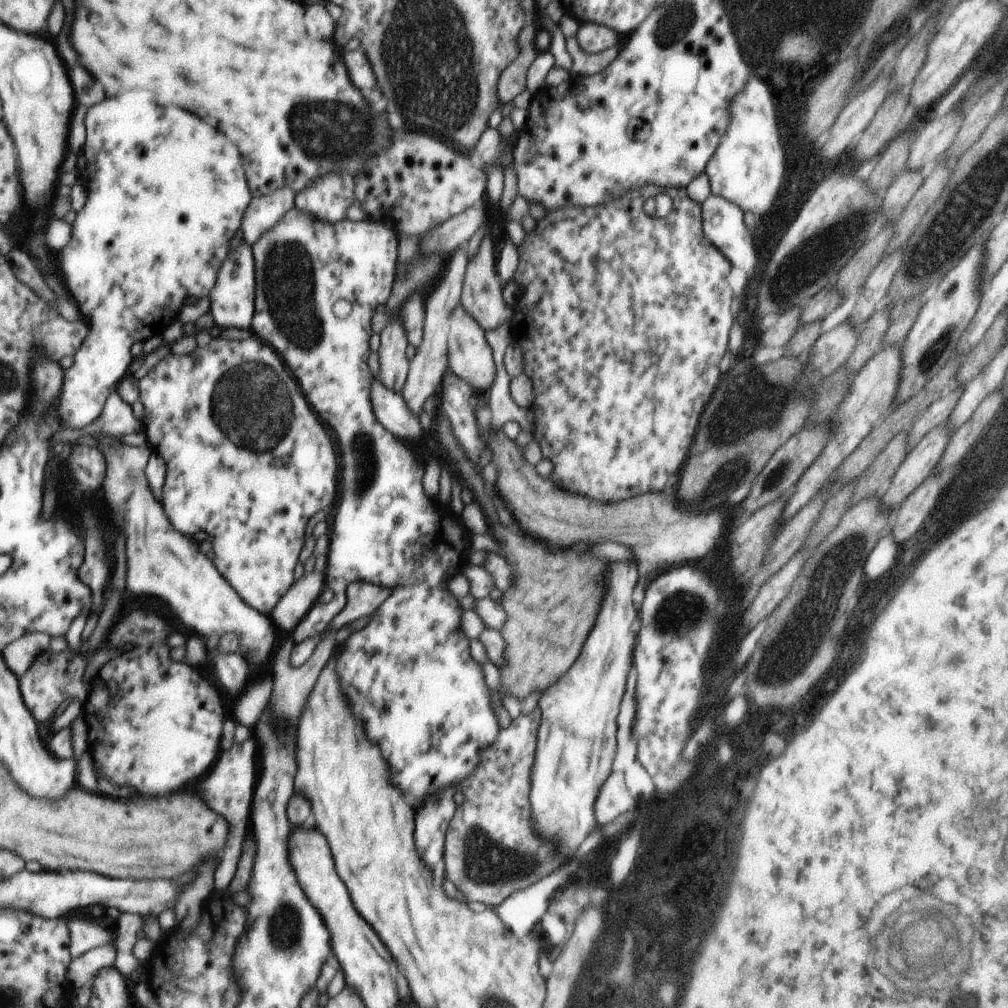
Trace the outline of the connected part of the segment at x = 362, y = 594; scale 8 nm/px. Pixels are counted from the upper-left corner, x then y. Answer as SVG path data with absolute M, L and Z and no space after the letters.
M358 582L358 584L350 583L348 592L350 592L350 604L346 604L346 610L332 624L332 628L336 628L336 630L342 628L342 626L346 626L348 622L352 622L356 618L372 614L392 594L390 588L372 586L372 584L364 584L364 582Z

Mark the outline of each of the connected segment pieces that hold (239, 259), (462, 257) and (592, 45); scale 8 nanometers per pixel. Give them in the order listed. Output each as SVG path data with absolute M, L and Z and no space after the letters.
M240 244L234 248L234 256L222 268L222 280L218 280L218 288L214 288L211 298L211 309L216 328L247 328L252 332L253 320L256 312L257 299L257 260L250 244Z
M467 246L457 248L450 257L449 270L443 276L439 287L430 296L425 296L425 321L422 342L414 356L414 368L410 368L410 384L406 384L406 406L414 416L418 416L424 408L424 402L430 398L430 394L438 388L442 374L448 366L448 346L446 346L446 334L448 334L448 316L458 305L461 304L461 290L468 261Z
M593 22L579 25L576 40L583 51L595 53L605 51L607 48L618 47L616 42L622 39L614 29Z

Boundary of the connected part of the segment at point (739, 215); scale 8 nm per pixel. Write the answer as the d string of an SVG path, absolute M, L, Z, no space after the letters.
M710 193L701 204L704 214L704 236L728 260L744 272L756 270L756 252L750 232L744 224L743 210L727 198Z

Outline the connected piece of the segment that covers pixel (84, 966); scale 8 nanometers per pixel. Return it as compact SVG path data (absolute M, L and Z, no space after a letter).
M114 944L96 948L81 956L80 960L76 959L73 962L70 978L76 982L77 986L90 984L104 966L114 966L116 958L118 958L118 950Z

